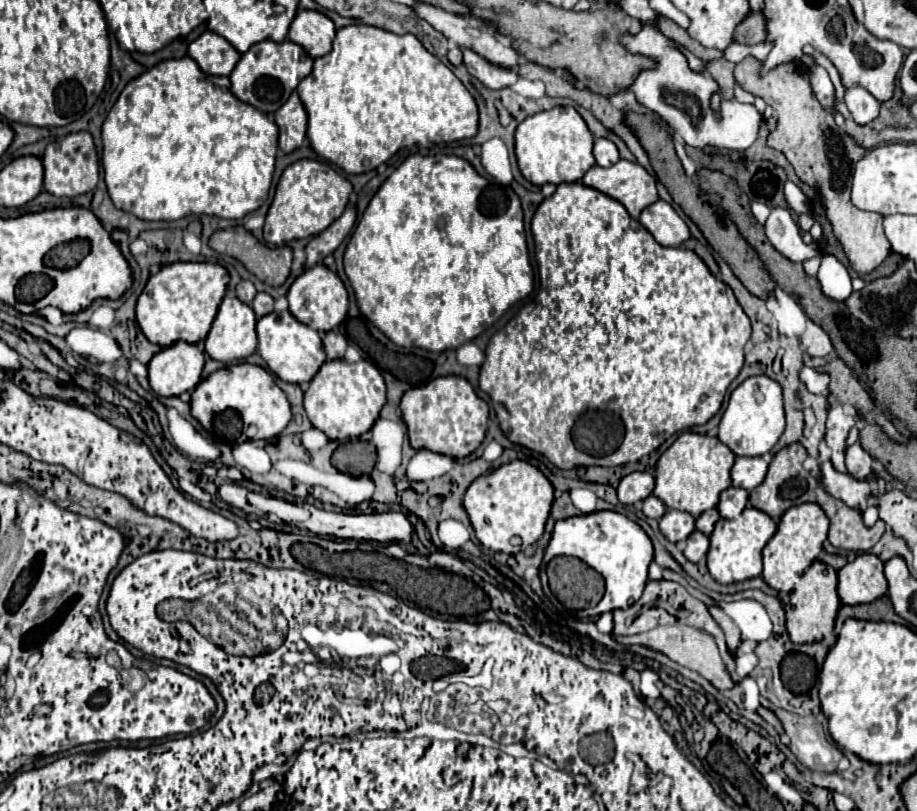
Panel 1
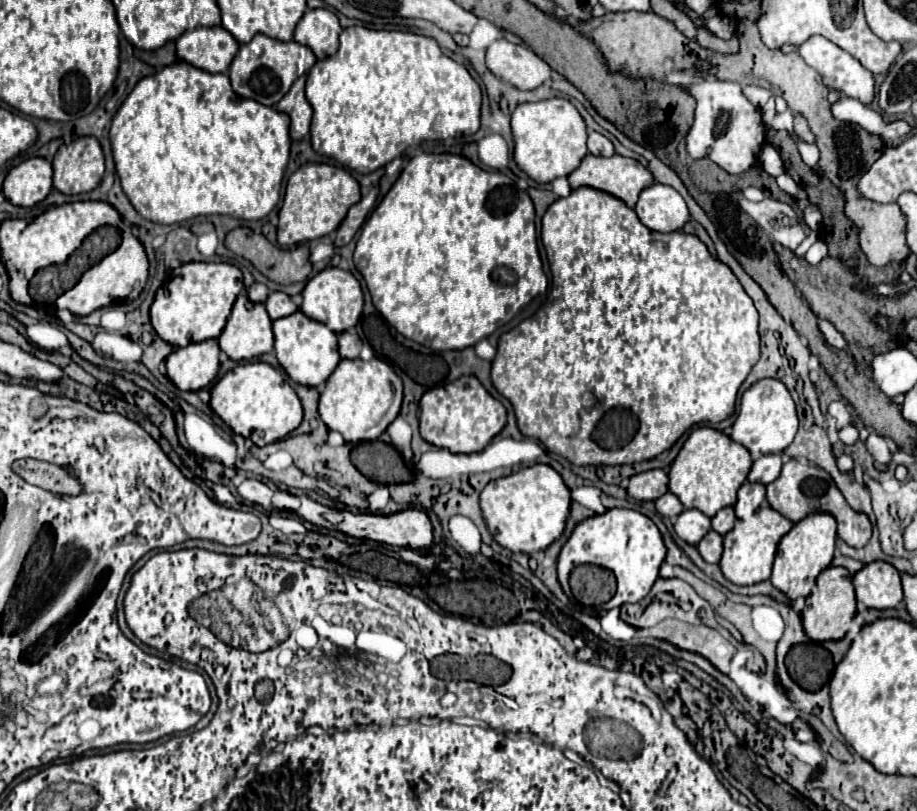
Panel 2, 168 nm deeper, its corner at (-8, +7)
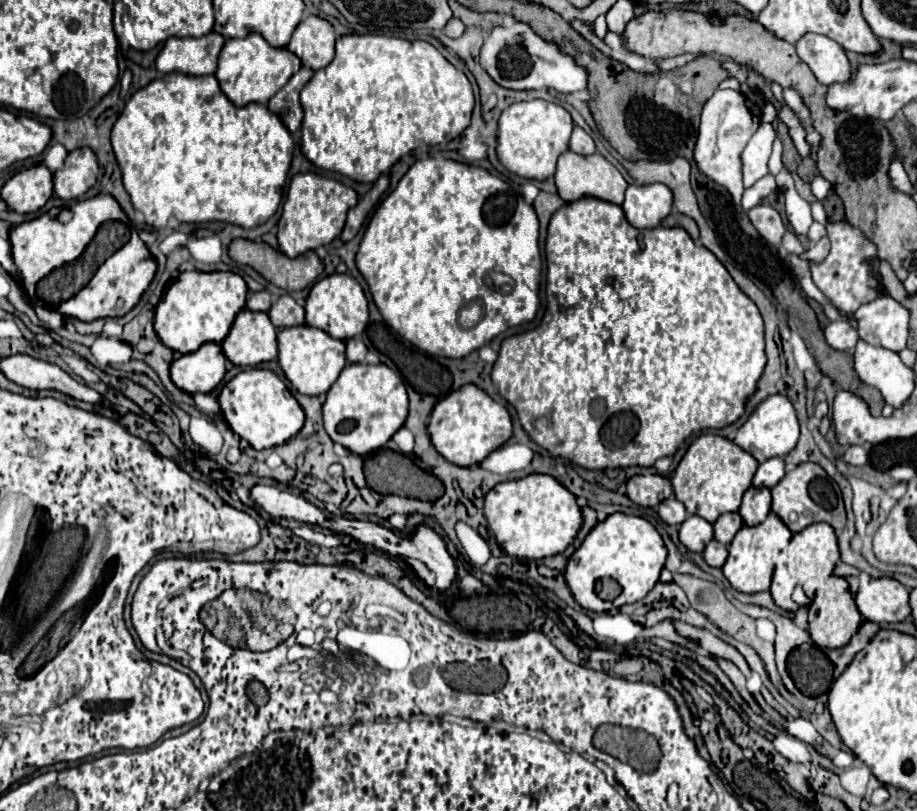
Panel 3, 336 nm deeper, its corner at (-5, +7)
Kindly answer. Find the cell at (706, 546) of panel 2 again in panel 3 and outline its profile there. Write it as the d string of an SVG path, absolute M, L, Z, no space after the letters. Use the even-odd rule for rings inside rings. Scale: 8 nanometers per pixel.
M710 540L702 552L706 564L714 566L714 568L722 568L722 564L726 562L728 558L728 550L726 550L726 544L720 544L718 540Z

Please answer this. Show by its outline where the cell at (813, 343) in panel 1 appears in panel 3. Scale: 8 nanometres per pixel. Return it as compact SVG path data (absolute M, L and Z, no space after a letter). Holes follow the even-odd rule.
M846 320L830 322L824 328L824 336L826 336L828 344L836 350L850 350L856 346L856 340L858 340L858 332Z

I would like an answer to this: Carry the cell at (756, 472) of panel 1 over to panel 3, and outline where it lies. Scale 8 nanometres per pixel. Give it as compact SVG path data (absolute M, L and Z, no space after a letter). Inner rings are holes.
M768 458L766 462L758 464L752 484L772 488L782 480L782 476L784 476L784 460L782 458Z

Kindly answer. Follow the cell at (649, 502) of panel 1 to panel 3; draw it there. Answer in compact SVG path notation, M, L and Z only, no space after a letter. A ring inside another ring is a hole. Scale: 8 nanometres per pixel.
M670 496L670 498L664 500L664 502L660 502L658 514L660 514L660 518L662 518L666 524L682 524L682 522L686 520L686 516L688 516L684 504L678 502L674 496Z

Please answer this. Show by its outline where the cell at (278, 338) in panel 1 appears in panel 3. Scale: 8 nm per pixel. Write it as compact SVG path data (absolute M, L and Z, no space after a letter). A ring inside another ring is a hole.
M292 326L278 330L278 362L290 380L290 384L300 392L308 396L318 396L322 392L328 392L328 388L334 384L342 368L346 366L344 356L344 342L332 338L320 328L312 326Z

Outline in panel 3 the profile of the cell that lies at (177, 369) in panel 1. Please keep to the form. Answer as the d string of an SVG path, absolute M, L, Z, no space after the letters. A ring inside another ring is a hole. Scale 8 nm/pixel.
M216 342L202 344L196 352L182 354L172 362L172 382L188 392L212 392L226 374L226 356Z

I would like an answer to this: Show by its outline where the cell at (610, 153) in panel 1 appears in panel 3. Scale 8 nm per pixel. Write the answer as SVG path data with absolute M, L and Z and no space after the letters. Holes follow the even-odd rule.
M574 126L570 138L570 150L574 150L576 154L596 154L596 144L580 126Z

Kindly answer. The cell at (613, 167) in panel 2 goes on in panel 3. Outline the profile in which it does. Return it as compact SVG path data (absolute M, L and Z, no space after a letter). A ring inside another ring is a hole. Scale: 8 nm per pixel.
M564 152L558 158L554 180L556 180L558 194L564 202L574 202L582 196L594 196L594 198L600 198L600 200L606 200L606 202L612 202L612 204L622 204L624 192L628 188L628 182L620 174L620 170L616 166L612 166L602 154L582 156L582 154L576 154L576 152Z

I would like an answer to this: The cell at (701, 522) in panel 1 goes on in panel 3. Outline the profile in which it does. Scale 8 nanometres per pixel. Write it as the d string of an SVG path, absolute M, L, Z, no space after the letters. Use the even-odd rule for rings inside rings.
M728 512L728 514L722 514L716 522L714 522L714 538L722 544L730 544L732 536L744 526L742 518L738 512Z

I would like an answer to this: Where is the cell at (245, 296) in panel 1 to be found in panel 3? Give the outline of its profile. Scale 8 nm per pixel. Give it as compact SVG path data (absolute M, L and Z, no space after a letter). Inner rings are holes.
M260 290L260 292L250 292L248 294L248 302L246 306L250 310L256 310L256 312L268 312L272 300L270 300L270 294L266 290Z

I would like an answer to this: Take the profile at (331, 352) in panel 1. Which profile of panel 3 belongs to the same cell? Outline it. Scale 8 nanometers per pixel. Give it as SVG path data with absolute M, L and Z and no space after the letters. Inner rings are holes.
M354 336L350 340L346 340L346 358L348 362L364 362L366 356L366 344L362 342L360 336Z

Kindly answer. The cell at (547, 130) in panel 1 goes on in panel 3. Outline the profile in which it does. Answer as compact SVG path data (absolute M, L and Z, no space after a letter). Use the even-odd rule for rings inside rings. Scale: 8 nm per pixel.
M530 100L508 106L498 122L498 158L506 170L530 178L548 180L556 172L558 156L570 150L570 134L574 120L560 104L546 100Z

